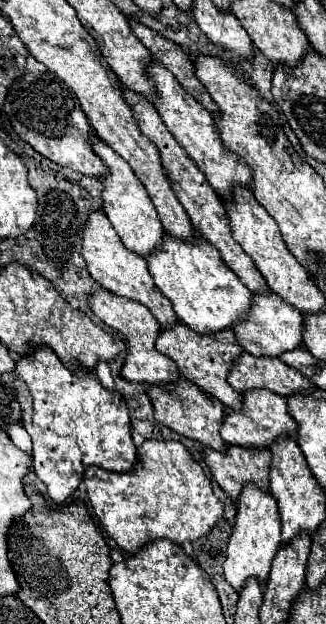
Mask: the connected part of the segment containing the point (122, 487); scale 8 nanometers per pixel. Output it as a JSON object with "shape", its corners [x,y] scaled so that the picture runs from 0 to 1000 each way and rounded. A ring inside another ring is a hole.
{"shape":[[[445,705],[426,715],[426,731],[414,753],[402,756],[334,756],[304,747],[273,747],[261,753],[255,776],[267,779],[267,795],[285,808],[285,817],[322,846],[322,853],[359,869],[371,881],[390,888],[420,888],[433,878],[445,878],[475,862],[512,862],[537,872],[561,872],[567,865],[598,869],[604,862],[629,859],[660,837],[684,827],[684,804],[653,792],[647,772],[629,763],[610,740],[592,737],[592,731],[574,724],[574,718],[555,708],[518,705],[518,708],[482,708],[482,705]]]}

